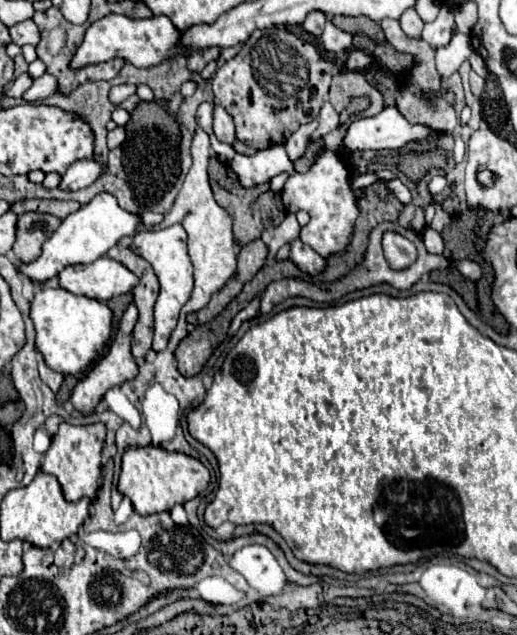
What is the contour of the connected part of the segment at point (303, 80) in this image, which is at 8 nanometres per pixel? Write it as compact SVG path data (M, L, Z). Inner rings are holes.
M271 27L263 31L253 31L251 37L243 43L241 51L217 69L211 83L215 101L219 101L235 121L237 139L253 149L267 149L275 143L285 143L287 137L291 137L291 133L299 129L299 125L317 119L331 85L331 77L337 71L339 69L335 67L335 63L323 59L317 53L315 45L299 39L285 27Z

